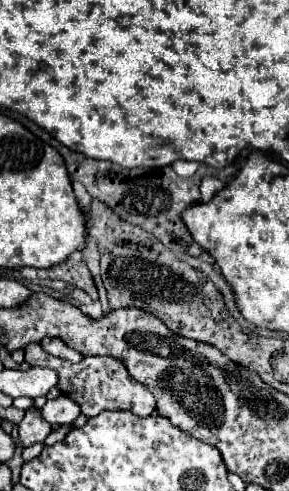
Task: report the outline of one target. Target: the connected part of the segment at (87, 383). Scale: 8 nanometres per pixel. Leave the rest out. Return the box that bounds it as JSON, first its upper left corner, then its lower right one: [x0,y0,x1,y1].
[25,344,155,418]

